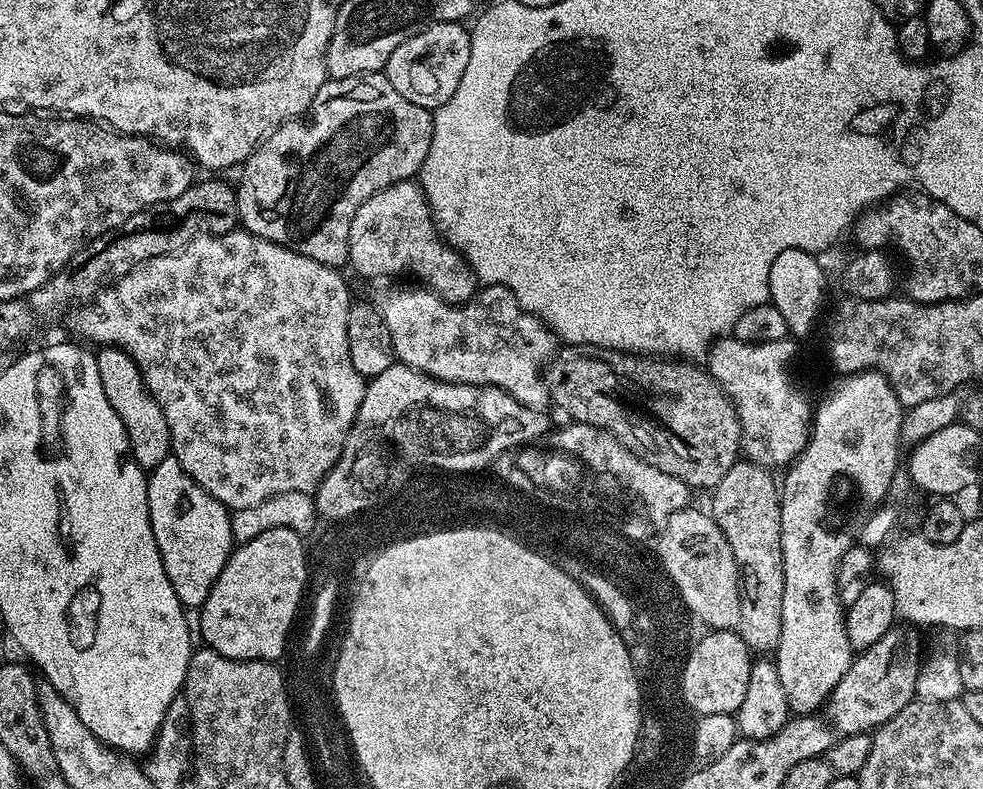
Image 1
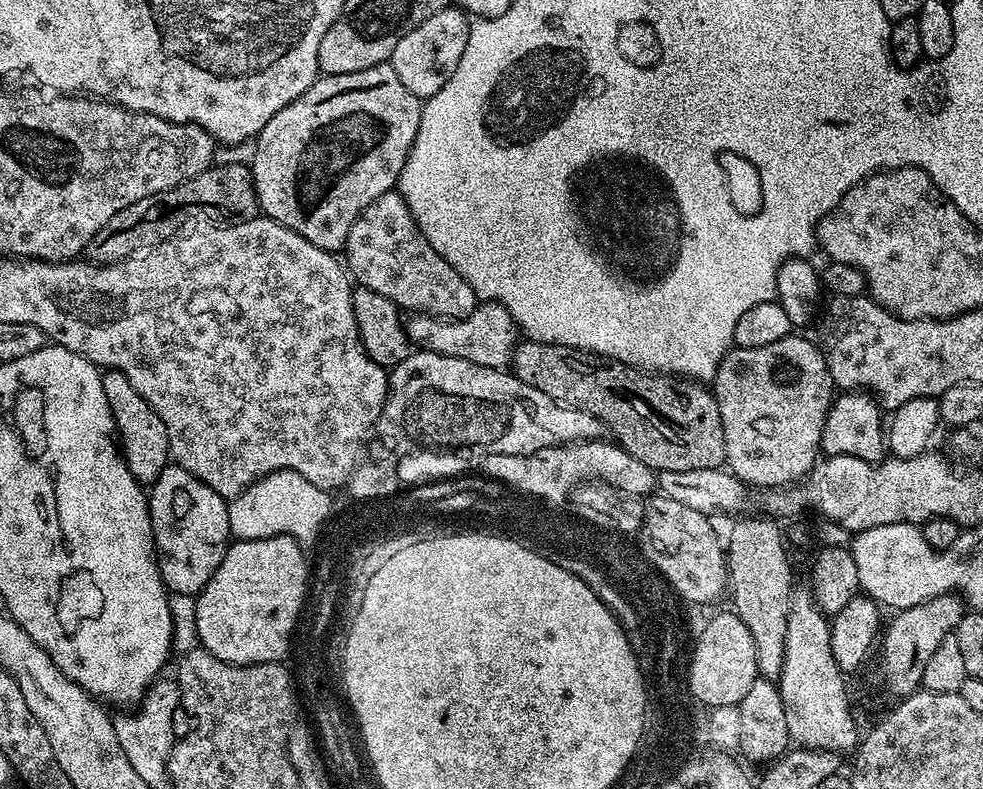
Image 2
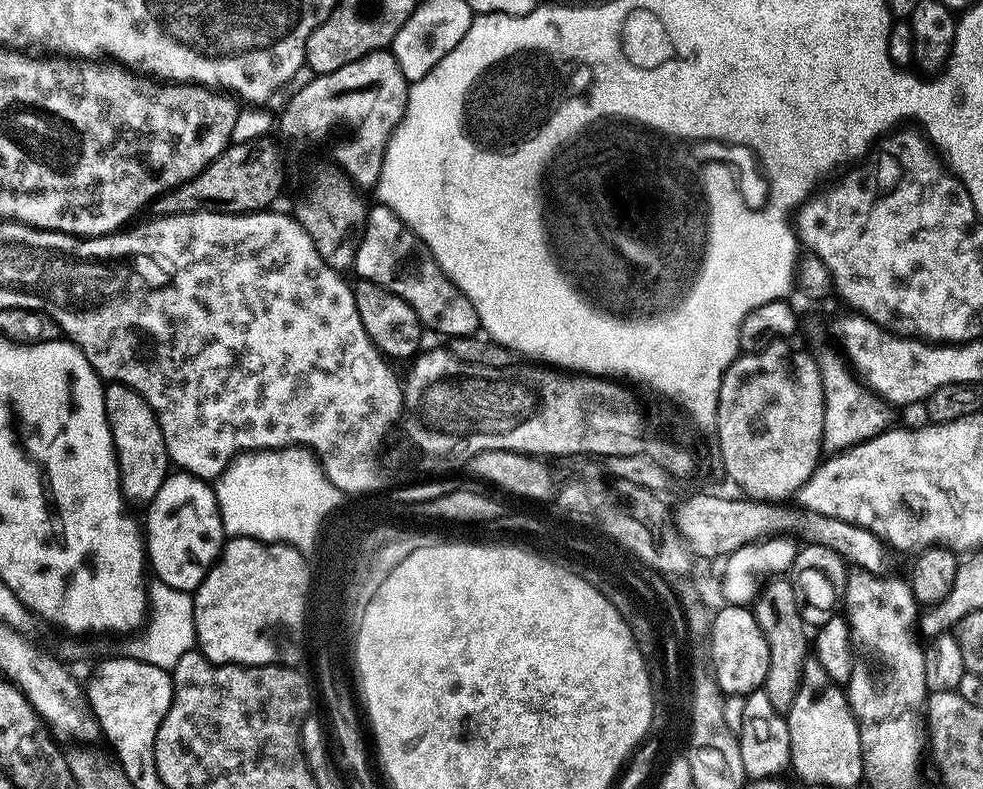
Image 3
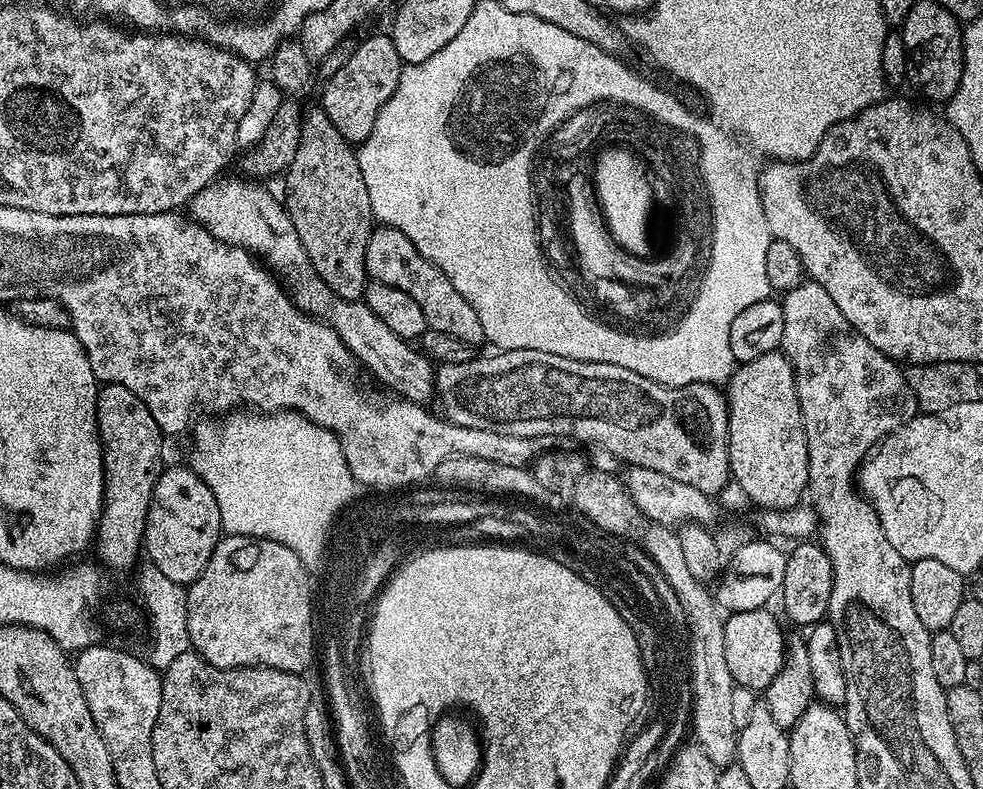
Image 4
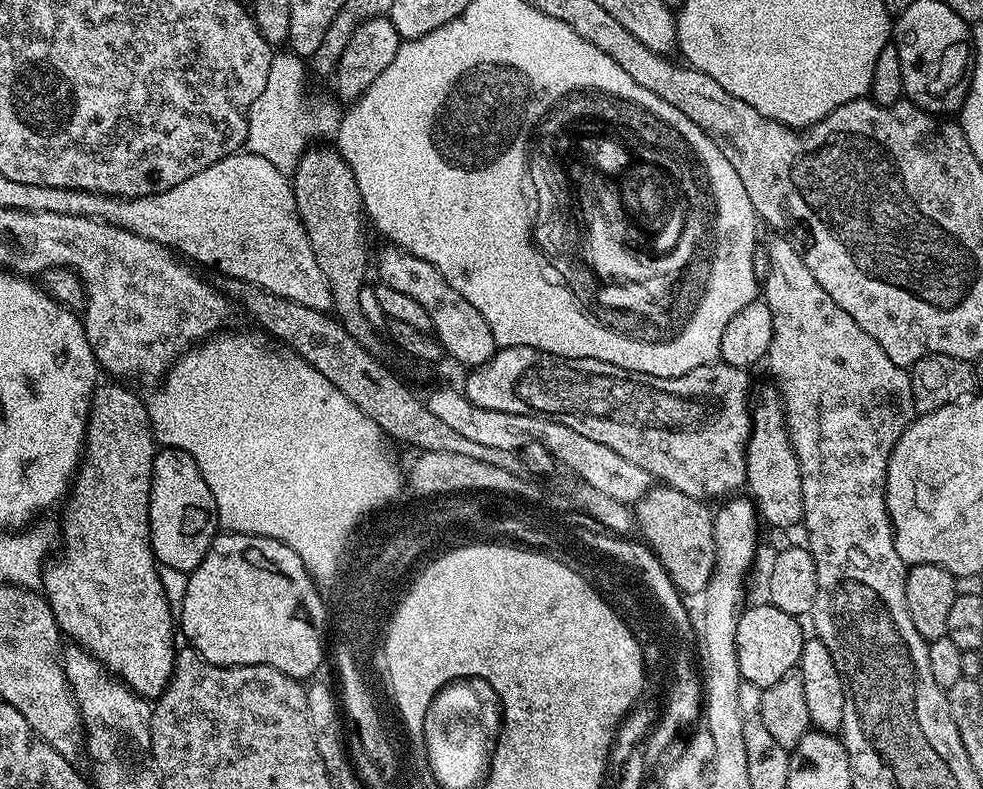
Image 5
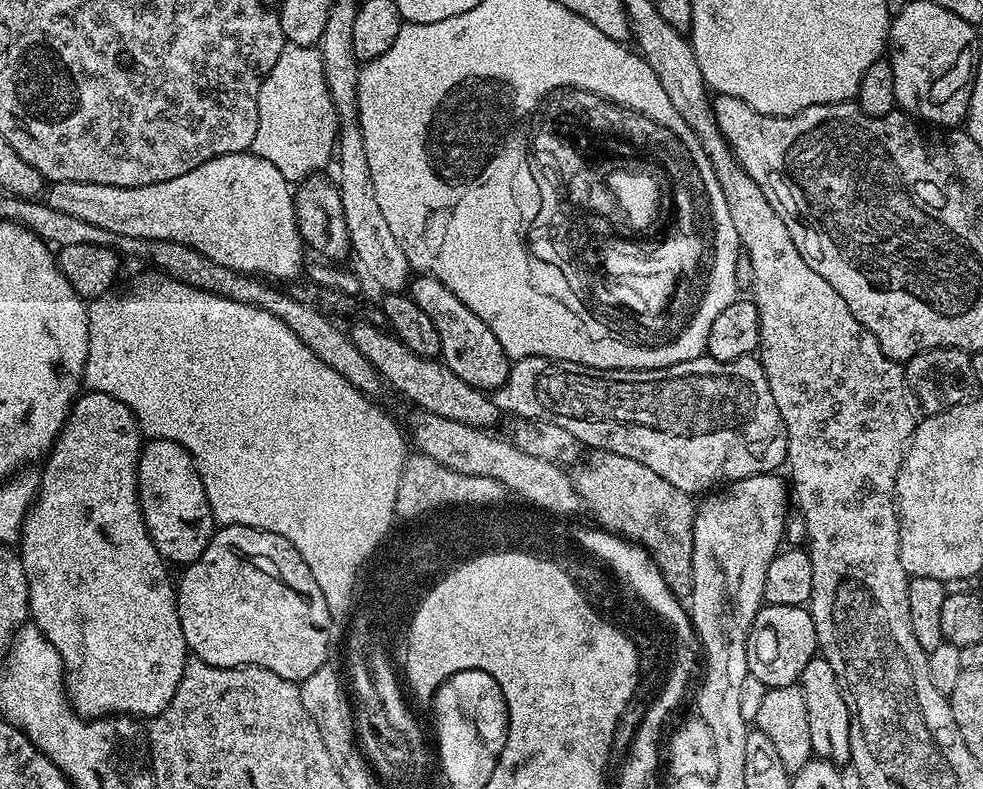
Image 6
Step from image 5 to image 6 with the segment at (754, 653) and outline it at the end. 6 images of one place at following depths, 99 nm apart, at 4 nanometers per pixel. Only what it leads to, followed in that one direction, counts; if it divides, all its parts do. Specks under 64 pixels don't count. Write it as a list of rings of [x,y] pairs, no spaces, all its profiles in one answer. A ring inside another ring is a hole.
[[[765,603],[748,632],[748,674],[758,678],[765,689],[790,686],[799,681],[802,670],[806,670],[817,652],[816,631],[807,607]]]

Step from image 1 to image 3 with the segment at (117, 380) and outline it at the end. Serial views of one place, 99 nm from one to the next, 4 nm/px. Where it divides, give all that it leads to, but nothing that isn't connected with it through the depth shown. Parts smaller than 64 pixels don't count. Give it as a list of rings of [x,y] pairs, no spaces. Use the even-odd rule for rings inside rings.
[[[109,383],[104,389],[104,401],[116,447],[116,461],[120,464],[120,485],[124,499],[133,505],[147,505],[170,474],[168,451],[158,418],[154,418],[154,410],[150,410],[148,403],[125,384]]]

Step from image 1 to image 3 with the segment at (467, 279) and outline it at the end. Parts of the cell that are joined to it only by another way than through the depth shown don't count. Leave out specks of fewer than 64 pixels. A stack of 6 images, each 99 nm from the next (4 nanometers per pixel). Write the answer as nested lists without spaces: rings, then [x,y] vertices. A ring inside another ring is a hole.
[[[376,202],[367,209],[364,230],[360,234],[360,245],[356,248],[355,275],[369,280],[390,294],[398,294],[402,302],[410,302],[414,314],[418,314],[421,325],[443,338],[474,336],[481,331],[478,310],[450,278],[438,266],[426,245],[413,234],[385,204]]]

